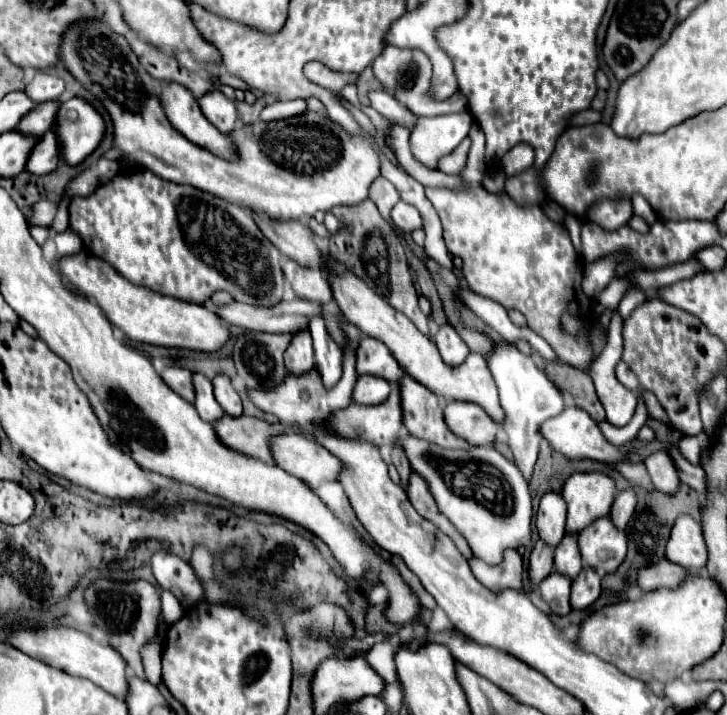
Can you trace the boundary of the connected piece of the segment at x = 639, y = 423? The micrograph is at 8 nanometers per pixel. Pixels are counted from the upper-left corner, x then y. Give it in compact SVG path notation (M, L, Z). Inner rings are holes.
M639 397L639 407L637 407L637 413L635 413L635 419L631 419L629 425L625 425L625 427L609 427L609 429L605 429L603 421L599 421L597 425L599 425L599 429L603 431L603 435L607 437L609 443L613 443L615 447L621 447L627 441L633 441L637 431L645 425L645 419L647 419L647 409L645 409L643 399Z

